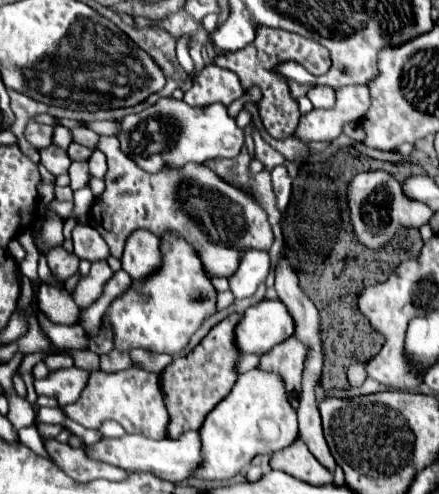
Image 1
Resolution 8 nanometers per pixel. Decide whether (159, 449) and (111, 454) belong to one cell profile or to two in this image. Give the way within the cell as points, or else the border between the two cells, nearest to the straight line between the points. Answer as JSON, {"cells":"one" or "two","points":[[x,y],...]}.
{"cells":"one","points":[[136,461]]}

